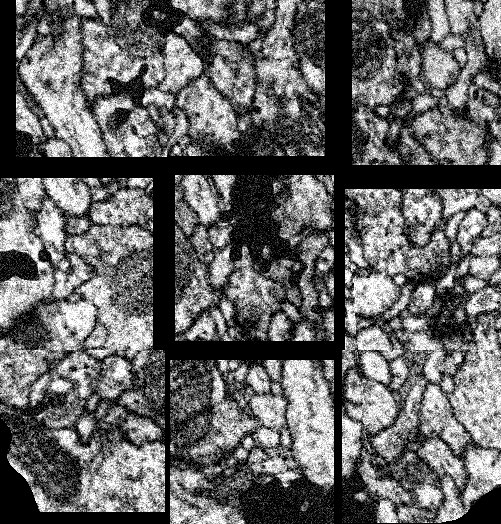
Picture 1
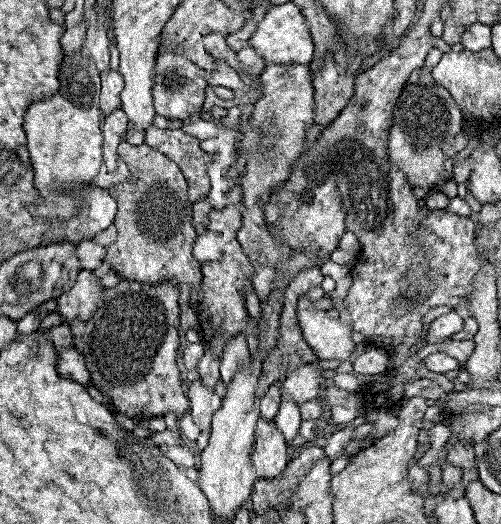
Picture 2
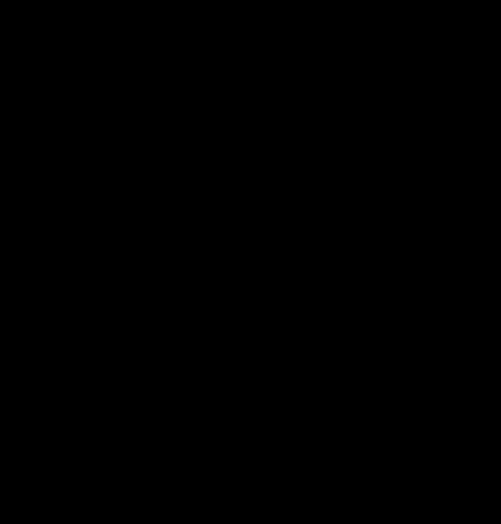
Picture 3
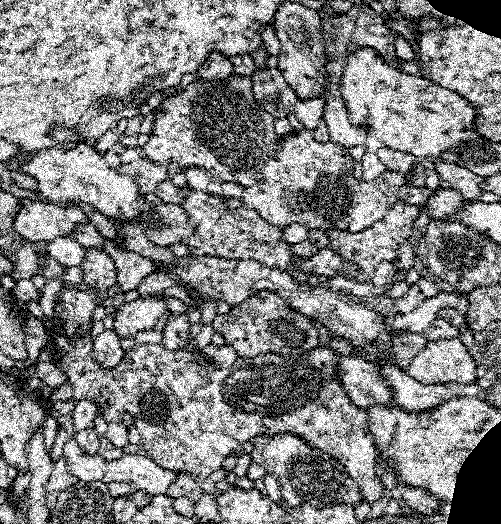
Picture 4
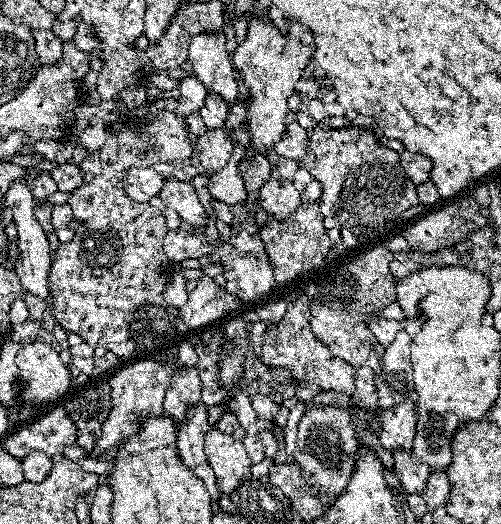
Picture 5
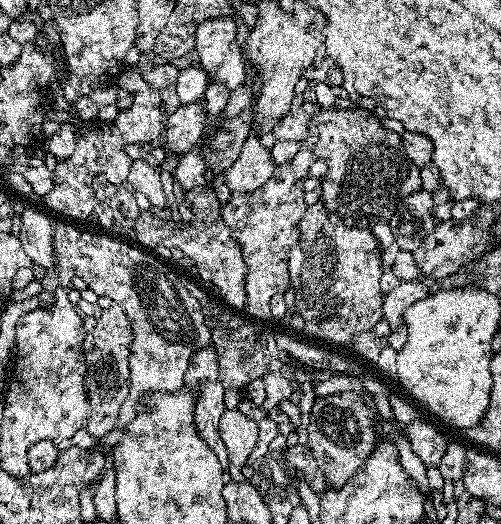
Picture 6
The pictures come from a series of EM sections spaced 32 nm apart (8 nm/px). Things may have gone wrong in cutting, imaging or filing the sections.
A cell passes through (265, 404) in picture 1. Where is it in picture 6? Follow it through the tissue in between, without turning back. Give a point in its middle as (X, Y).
(294, 126)

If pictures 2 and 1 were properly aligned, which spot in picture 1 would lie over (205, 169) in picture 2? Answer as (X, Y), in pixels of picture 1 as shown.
(185, 201)

